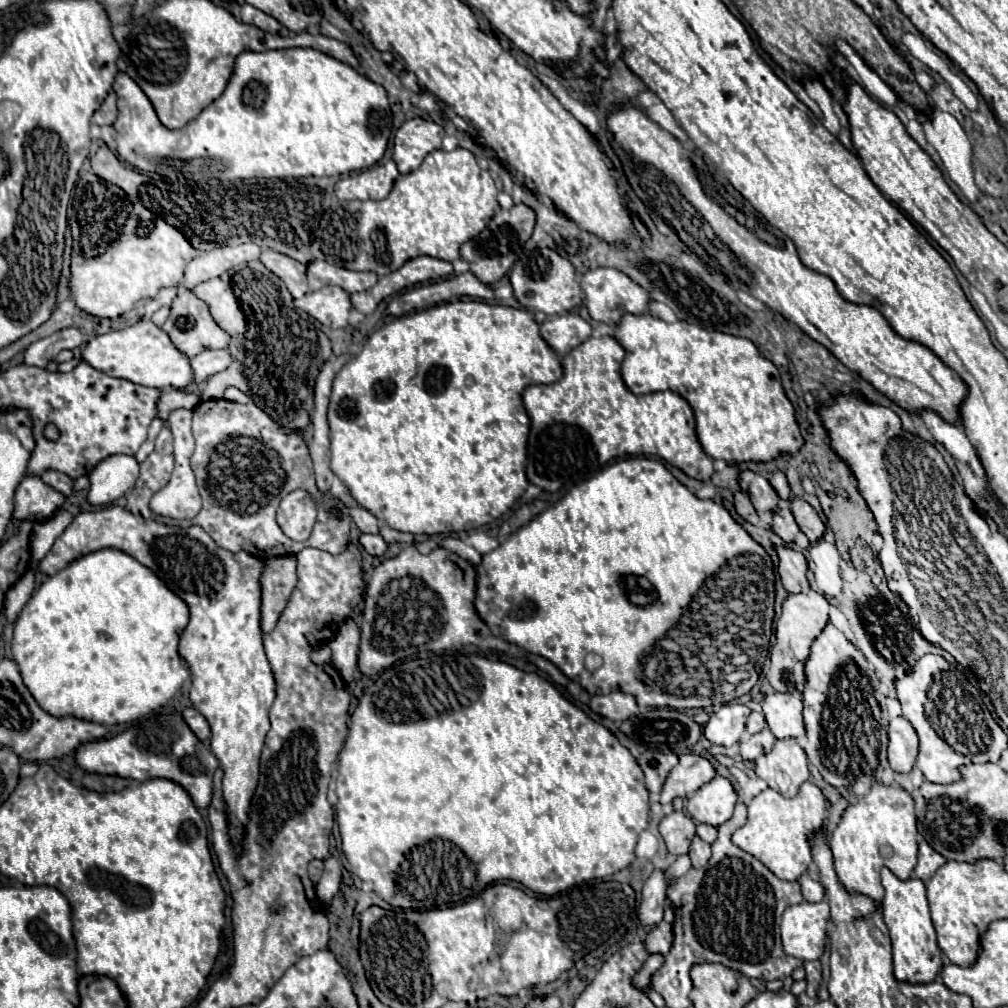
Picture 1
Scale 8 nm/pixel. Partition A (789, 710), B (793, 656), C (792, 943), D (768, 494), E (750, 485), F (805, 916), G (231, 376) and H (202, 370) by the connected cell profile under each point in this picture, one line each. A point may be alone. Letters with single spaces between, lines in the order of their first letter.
A
B
C F
D E
G
H

